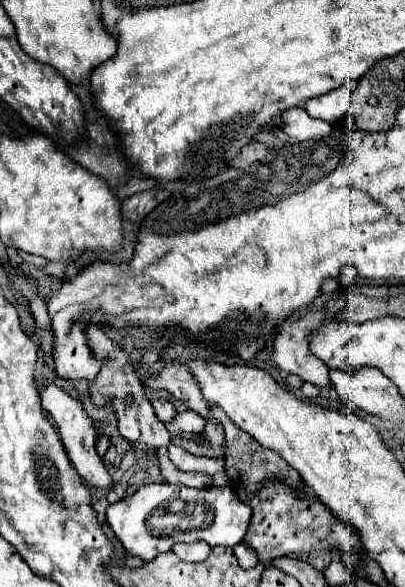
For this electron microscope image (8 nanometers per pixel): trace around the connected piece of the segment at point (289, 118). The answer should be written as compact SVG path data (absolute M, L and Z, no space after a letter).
M288 109L280 115L280 129L288 133L292 141L306 141L306 139L320 139L326 137L332 125L324 119L310 117L304 109Z

